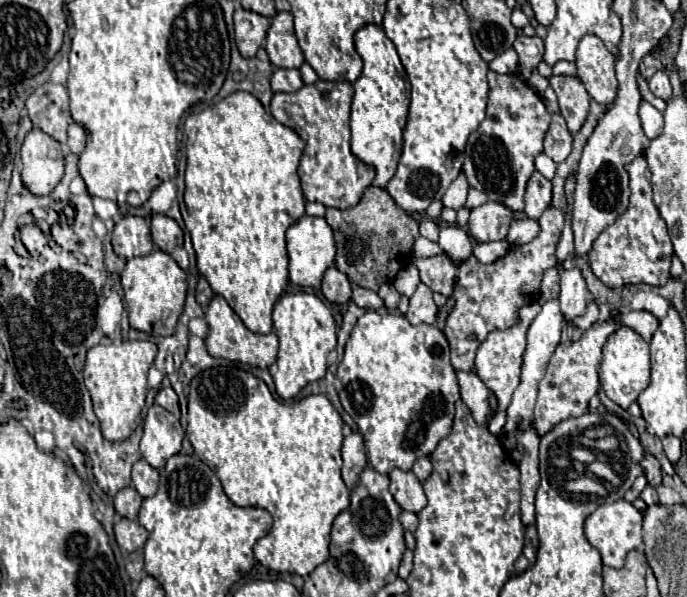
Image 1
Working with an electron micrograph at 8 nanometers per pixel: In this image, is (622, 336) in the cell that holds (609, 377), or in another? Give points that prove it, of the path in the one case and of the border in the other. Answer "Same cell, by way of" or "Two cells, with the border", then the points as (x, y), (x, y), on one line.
Same cell, by way of (607, 372), (617, 362)

